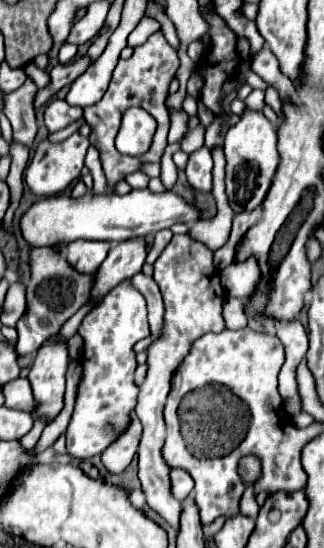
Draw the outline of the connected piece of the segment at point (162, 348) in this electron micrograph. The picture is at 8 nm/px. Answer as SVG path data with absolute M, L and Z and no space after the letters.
M189 233L173 235L161 257L155 261L153 279L157 281L165 301L165 317L161 335L155 337L147 347L147 375L139 387L135 407L135 413L143 423L143 435L137 451L139 481L147 495L149 507L155 509L171 527L177 529L181 503L173 499L173 495L169 495L169 467L165 467L165 461L161 459L161 439L165 433L163 405L169 395L171 377L189 355L193 341L197 341L205 333L221 333L225 329L225 321L221 315L225 291L219 279L219 269L213 263L213 251L205 243L193 239Z

